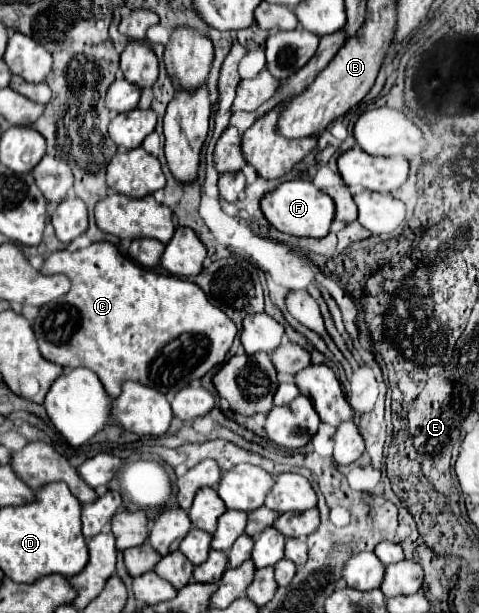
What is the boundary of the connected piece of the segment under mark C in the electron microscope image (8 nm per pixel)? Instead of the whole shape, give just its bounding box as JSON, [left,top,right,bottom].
[33,242,237,398]

